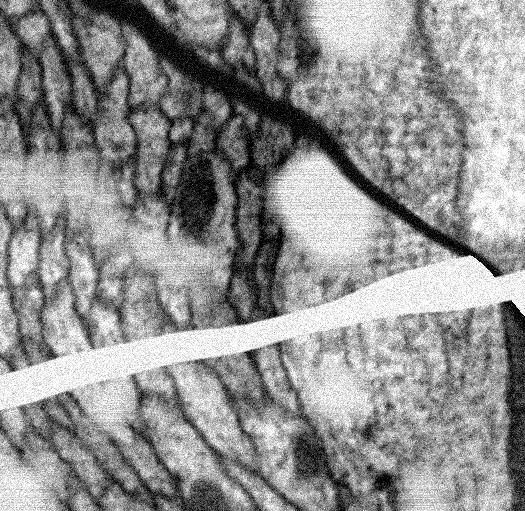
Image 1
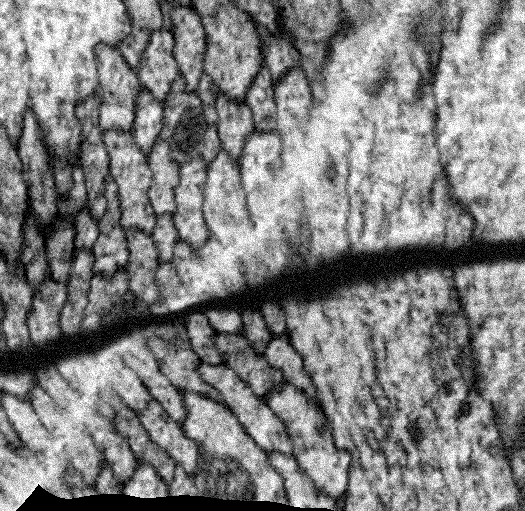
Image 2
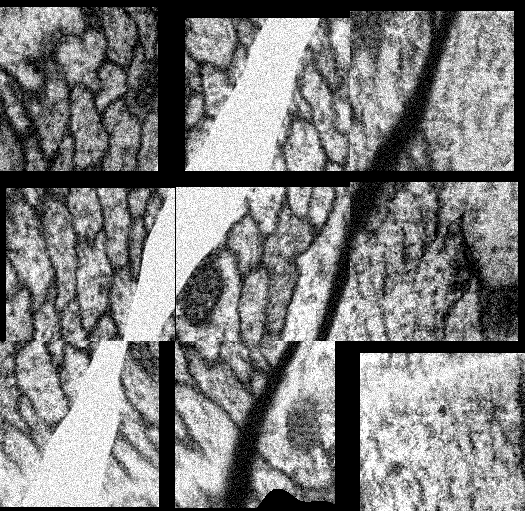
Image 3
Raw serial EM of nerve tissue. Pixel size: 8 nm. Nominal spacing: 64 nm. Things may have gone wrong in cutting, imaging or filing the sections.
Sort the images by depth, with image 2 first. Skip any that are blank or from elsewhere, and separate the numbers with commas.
2, 3, 1

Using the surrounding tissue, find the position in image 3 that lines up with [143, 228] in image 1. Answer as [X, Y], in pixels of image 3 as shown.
[119, 294]

